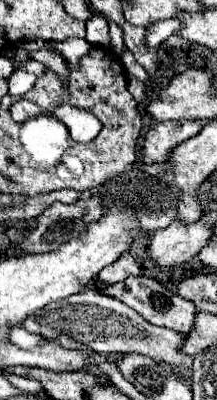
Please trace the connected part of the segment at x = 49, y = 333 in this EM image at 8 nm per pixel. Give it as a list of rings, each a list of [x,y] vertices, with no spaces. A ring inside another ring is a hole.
[[[92,288],[76,296],[70,296],[66,300],[54,302],[52,306],[44,306],[42,310],[36,310],[36,314],[30,314],[22,322],[22,328],[42,338],[56,338],[60,334],[66,334],[82,342],[84,346],[104,354],[106,352],[138,352],[138,354],[154,358],[156,362],[168,362],[180,368],[192,366],[192,356],[186,356],[180,352],[180,346],[184,342],[182,334],[168,328],[152,326],[150,322],[140,318],[140,314],[136,314],[130,306],[122,304],[120,300],[108,298]]]

